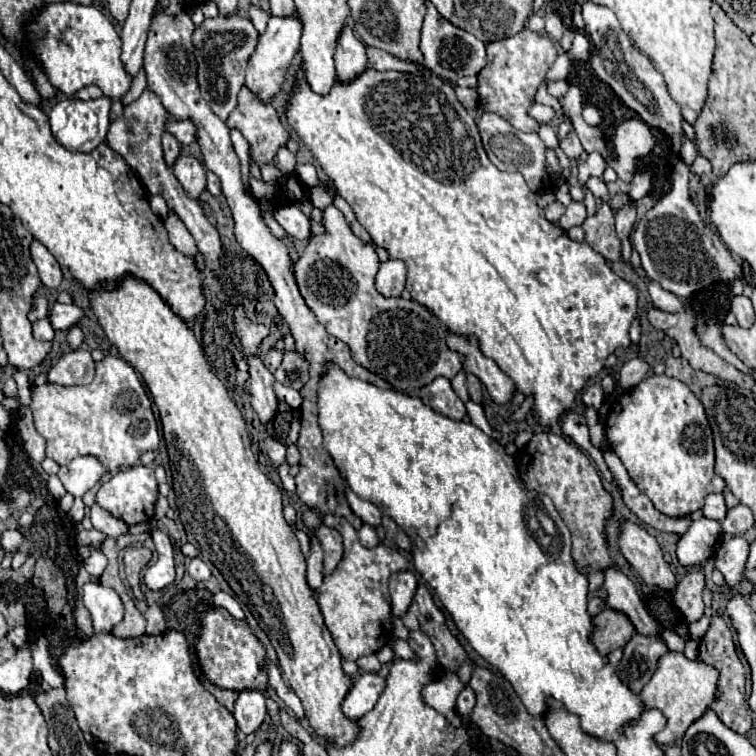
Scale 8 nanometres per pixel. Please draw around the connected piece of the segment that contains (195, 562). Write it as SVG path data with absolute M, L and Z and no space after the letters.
M193 558L193 560L189 562L187 572L189 572L197 582L205 582L205 580L209 580L209 576L211 576L211 570L207 568L207 564L205 564L201 558Z

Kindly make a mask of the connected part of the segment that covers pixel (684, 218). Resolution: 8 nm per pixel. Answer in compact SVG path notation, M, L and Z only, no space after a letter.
M679 160L673 170L673 188L665 194L635 226L631 234L633 246L641 256L641 266L649 280L659 282L665 290L689 298L693 292L715 284L717 280L733 282L743 268L735 262L715 234L697 212L695 204L689 200L689 168Z

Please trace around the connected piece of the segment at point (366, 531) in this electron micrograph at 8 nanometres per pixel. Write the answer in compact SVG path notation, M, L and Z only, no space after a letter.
M363 524L363 528L359 530L359 540L365 548L375 548L379 544L379 538L377 538L377 532L373 526L369 524Z

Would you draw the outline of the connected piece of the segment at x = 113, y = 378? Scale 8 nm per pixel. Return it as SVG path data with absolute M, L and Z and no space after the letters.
M105 356L97 362L97 372L91 384L87 386L59 386L59 384L45 384L33 386L33 400L29 404L33 412L33 422L37 424L37 432L47 440L47 456L53 458L59 466L69 464L77 456L93 454L97 456L107 472L117 472L121 468L129 468L129 464L139 462L139 456L147 450L159 448L159 432L157 420L151 410L151 400L139 382L135 370L119 356Z

